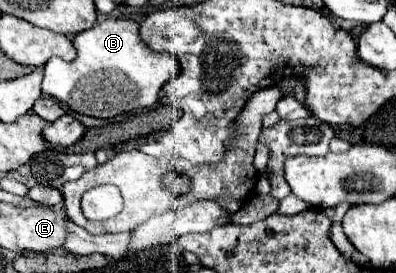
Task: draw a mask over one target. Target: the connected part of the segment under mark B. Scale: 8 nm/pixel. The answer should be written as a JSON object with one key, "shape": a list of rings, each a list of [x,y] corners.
{"shape":[[[107,18],[79,32],[73,44],[77,48],[77,58],[73,62],[51,58],[45,64],[43,94],[67,104],[73,112],[95,118],[113,118],[137,108],[151,108],[159,100],[161,88],[181,70],[173,54],[153,52],[141,40],[135,20]]]}

